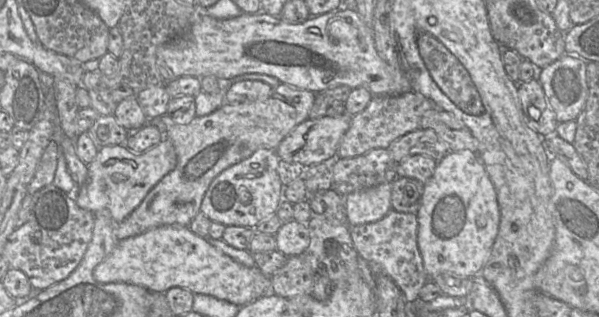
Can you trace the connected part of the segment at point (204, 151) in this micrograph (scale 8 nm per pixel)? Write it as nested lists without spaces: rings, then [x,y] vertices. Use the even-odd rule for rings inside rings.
[[[280,83],[277,87],[272,87],[269,96],[264,100],[240,104],[224,103],[209,115],[195,116],[188,124],[178,124],[165,114],[161,116],[165,125],[164,138],[172,142],[177,164],[149,191],[126,219],[114,225],[116,241],[163,225],[188,226],[200,212],[203,197],[212,180],[258,149],[275,150],[297,125],[308,118],[315,96],[309,90]]]

